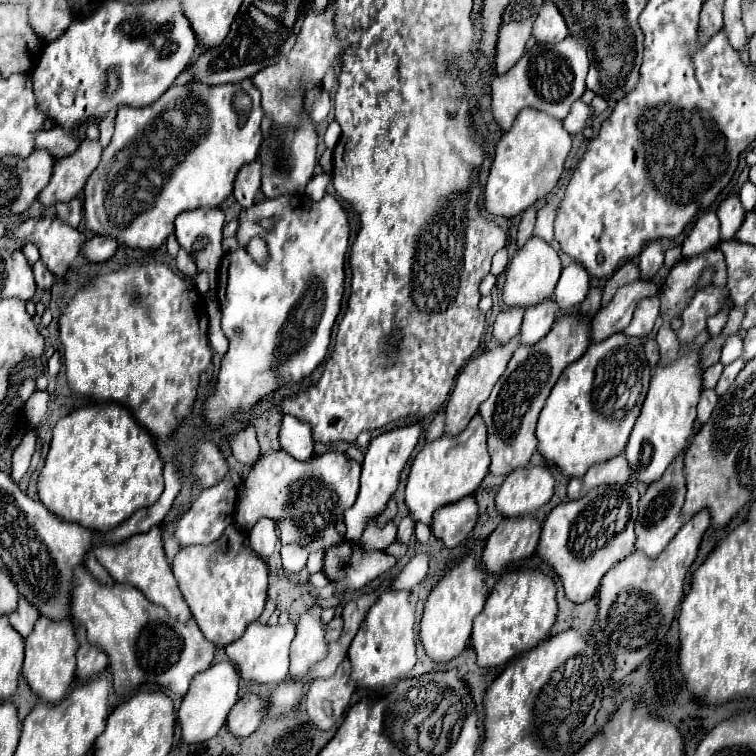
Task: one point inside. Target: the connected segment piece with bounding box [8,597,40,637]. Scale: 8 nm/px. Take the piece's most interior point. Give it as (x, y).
(23, 619)

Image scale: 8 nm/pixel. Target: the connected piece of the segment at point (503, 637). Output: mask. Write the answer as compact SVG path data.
M534 569L506 573L490 593L484 611L474 619L472 645L478 653L478 665L504 667L516 655L534 649L550 635L550 629L556 621L556 613L556 585L552 577Z

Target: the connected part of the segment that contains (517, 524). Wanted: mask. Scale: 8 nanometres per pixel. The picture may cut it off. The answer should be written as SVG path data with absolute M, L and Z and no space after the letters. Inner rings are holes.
M534 517L504 519L488 537L482 563L488 573L502 571L508 563L530 557L536 551L542 525Z

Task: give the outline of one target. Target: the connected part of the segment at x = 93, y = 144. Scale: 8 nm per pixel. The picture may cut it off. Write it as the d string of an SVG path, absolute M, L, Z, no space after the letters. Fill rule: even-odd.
M84 139L72 155L58 159L54 163L54 173L50 177L50 183L46 185L46 189L42 189L38 201L44 207L50 207L56 205L58 201L74 199L84 189L86 179L100 163L100 155L102 147L98 145L98 141Z

